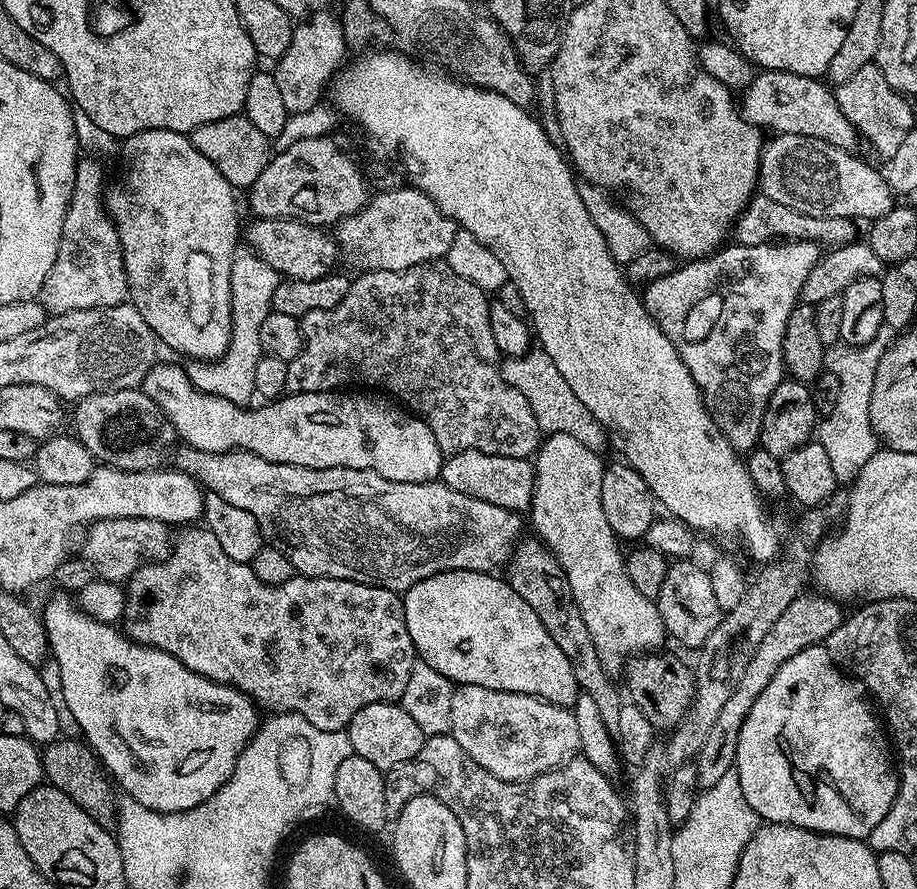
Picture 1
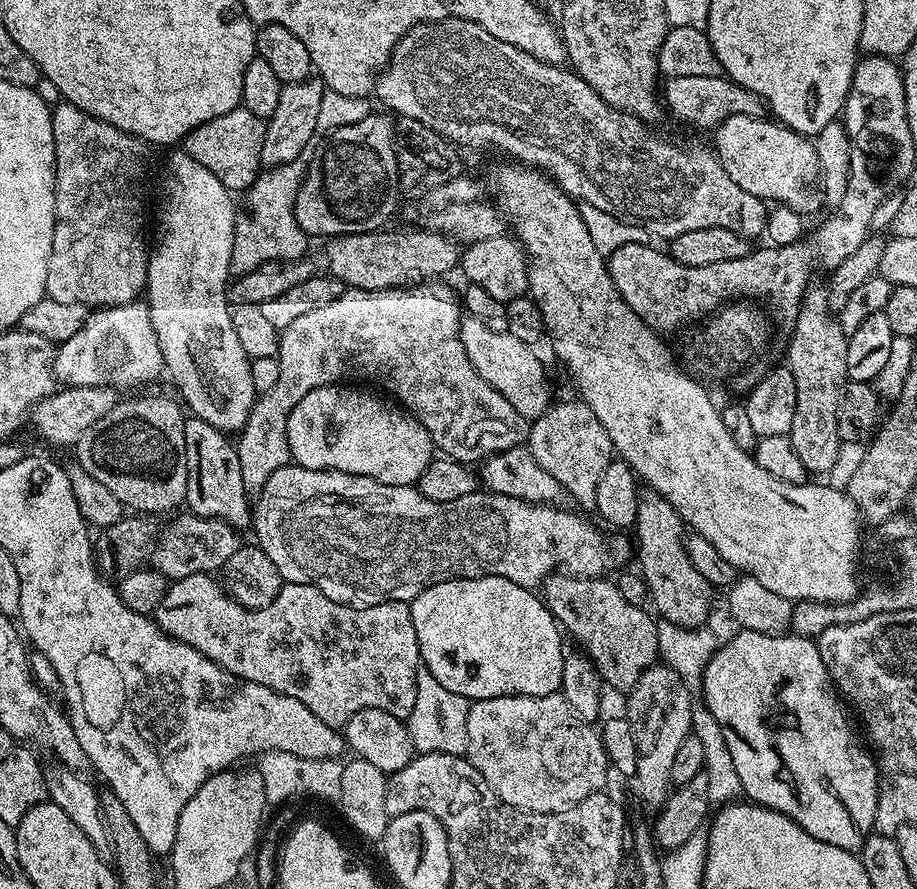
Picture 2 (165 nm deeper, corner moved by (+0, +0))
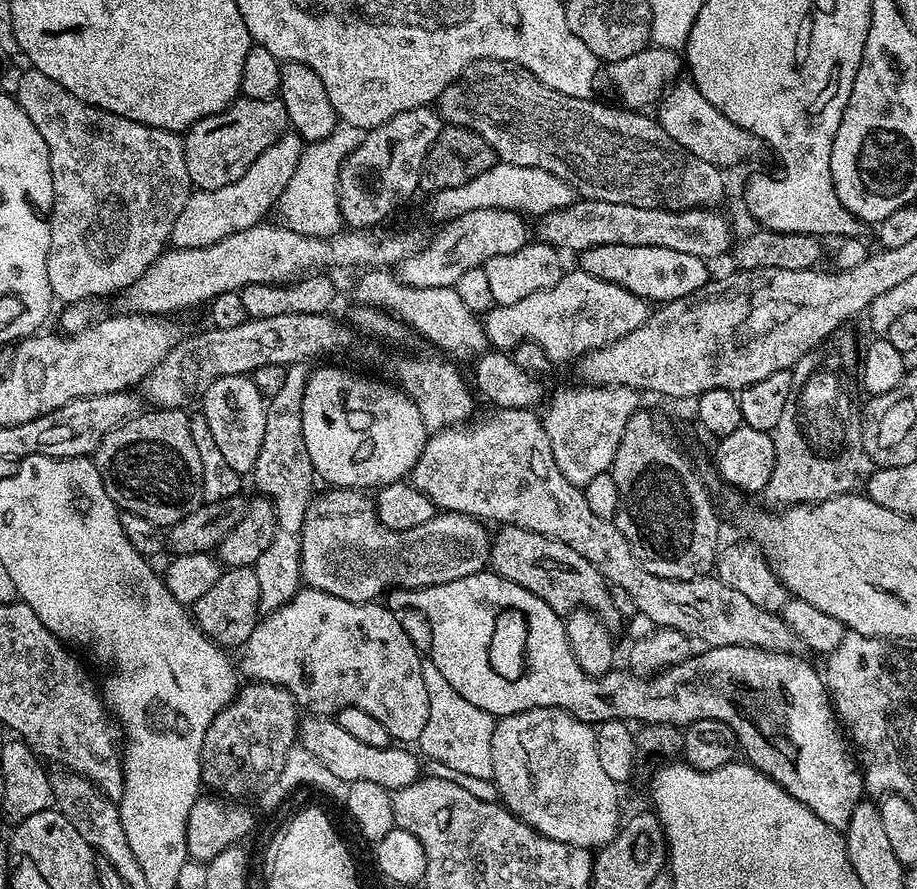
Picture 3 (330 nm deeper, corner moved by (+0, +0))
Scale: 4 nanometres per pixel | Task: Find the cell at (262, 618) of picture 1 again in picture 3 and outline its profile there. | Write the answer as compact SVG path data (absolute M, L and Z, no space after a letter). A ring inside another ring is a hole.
M301 587L300 591L294 594L294 598L290 603L283 604L281 608L265 615L257 623L256 629L252 631L250 638L246 638L246 642L242 646L244 657L241 658L240 664L238 660L239 671L243 675L245 672L249 681L272 683L277 684L278 687L284 687L295 697L296 703L301 709L306 710L306 708L309 708L312 711L309 713L315 714L320 718L331 717L343 708L358 706L358 710L366 710L366 714L374 714L374 718L378 718L378 722L382 722L382 726L386 726L386 730L392 735L393 741L399 742L404 746L415 745L420 739L422 730L426 730L426 718L430 718L430 698L426 694L426 682L422 682L422 653L416 649L415 642L408 637L408 632L404 629L403 622L390 609L383 608L382 605L383 603L380 602L355 604L346 598L334 598L334 594L326 594L317 588Z

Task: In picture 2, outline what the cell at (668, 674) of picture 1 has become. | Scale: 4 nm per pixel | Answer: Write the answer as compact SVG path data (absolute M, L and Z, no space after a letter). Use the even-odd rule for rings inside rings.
M553 574L542 585L542 599L561 629L584 644L580 646L600 671L601 681L607 687L609 684L621 694L627 693L638 682L640 675L657 663L660 651L657 621L652 620L653 613L626 602L618 584L611 579Z

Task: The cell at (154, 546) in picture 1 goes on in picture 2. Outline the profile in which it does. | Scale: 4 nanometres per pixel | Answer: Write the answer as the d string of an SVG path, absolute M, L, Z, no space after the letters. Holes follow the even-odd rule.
M183 514L161 531L156 549L152 552L151 567L168 579L190 578L190 574L219 573L242 546L241 533L218 518Z

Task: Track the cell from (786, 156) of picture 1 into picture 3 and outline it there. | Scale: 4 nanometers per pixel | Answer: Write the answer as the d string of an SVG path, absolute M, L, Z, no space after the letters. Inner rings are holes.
M681 78L665 91L659 101L660 116L658 123L678 146L690 150L694 158L702 158L702 162L715 164L721 170L732 168L735 164L740 164L743 160L748 160L751 156L756 156L762 150L761 140L754 134L742 130L742 126L734 126L726 114L722 114L702 94L697 90L691 79Z

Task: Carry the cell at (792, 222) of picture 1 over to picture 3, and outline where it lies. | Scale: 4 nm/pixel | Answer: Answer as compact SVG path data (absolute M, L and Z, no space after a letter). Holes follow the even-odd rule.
M477 60L455 84L442 90L436 109L445 125L469 128L474 134L482 134L496 152L497 161L548 170L568 182L577 197L585 200L669 208L675 212L681 208L715 209L719 205L716 203L724 196L724 184L720 181L721 169L715 164L694 158L694 154L678 146L678 142L674 142L653 117L651 120L644 116L648 114L620 106L607 108L594 101L558 94L558 90L550 90L550 86L538 82L517 64L508 64L504 60Z

